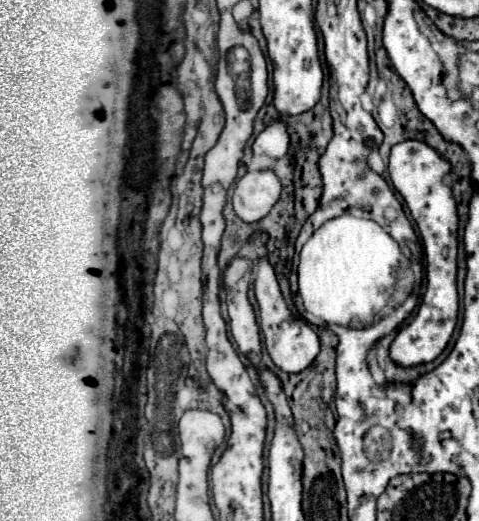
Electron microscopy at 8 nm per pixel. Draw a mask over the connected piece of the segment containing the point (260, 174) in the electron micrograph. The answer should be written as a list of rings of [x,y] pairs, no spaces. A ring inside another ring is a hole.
[[[273,169],[247,171],[235,185],[233,211],[245,223],[261,221],[277,203],[281,183]]]

